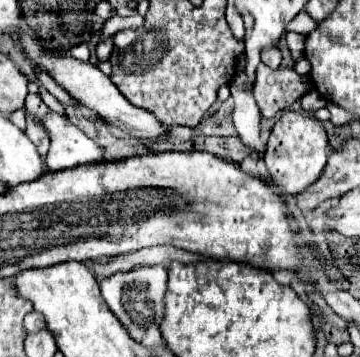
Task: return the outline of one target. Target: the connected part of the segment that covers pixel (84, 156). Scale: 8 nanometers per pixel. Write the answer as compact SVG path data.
M48 113L44 127L50 133L50 151L46 155L48 171L62 171L86 163L106 161L104 149L80 131L66 115Z

